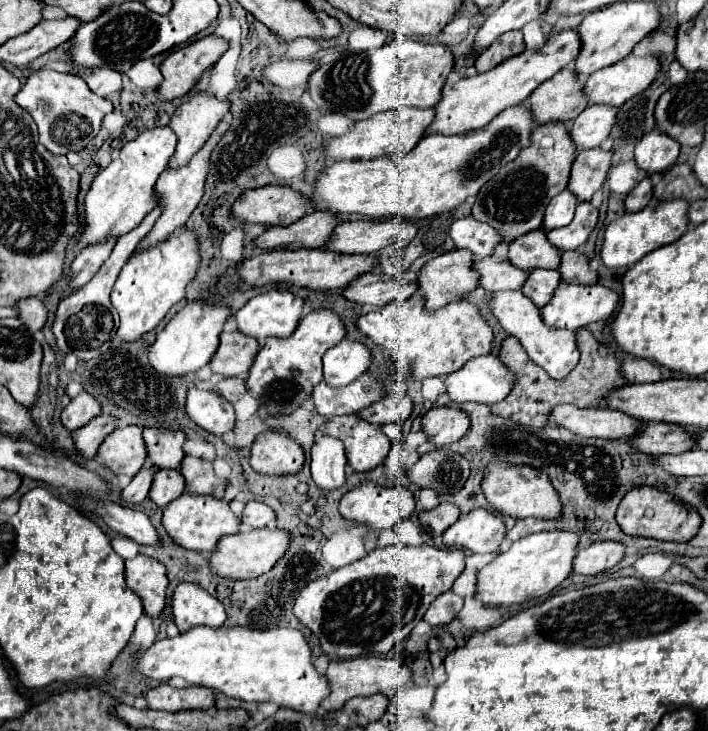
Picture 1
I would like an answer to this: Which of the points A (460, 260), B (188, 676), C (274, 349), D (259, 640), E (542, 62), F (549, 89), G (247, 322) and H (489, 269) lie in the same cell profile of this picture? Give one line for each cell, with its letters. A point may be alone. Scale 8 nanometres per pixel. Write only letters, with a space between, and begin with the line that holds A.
A
B D
C
E
F
G
H

